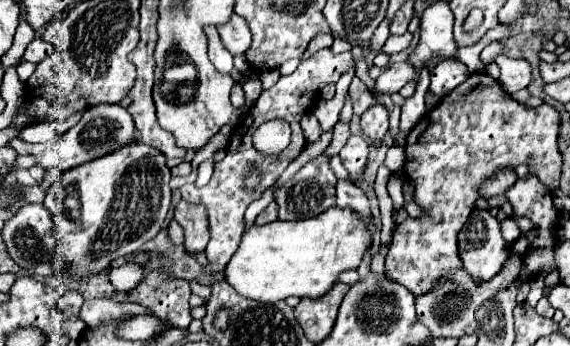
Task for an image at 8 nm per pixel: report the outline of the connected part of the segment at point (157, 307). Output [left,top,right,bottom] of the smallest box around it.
[131,269,193,329]

